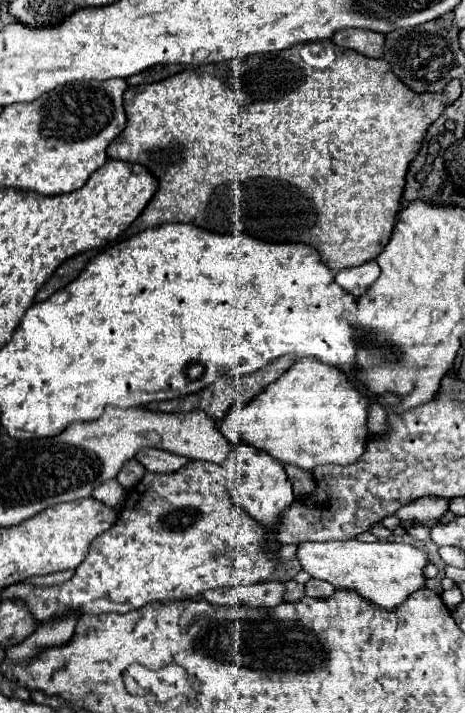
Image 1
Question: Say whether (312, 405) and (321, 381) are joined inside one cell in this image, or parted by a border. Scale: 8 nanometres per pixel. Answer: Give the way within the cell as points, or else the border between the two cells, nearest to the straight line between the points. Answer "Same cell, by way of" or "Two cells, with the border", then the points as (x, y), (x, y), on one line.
Same cell, by way of (318, 393)

